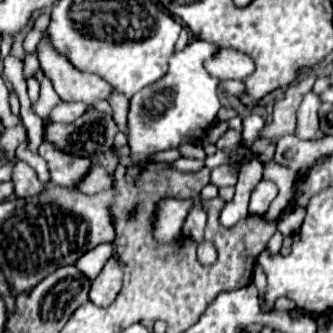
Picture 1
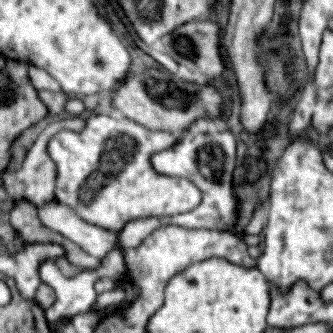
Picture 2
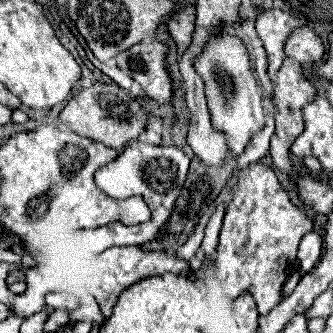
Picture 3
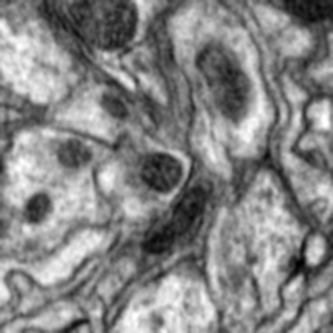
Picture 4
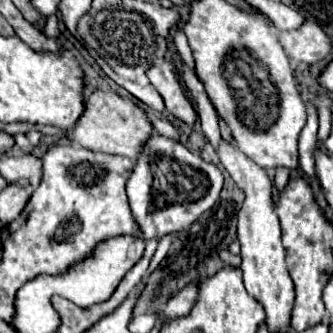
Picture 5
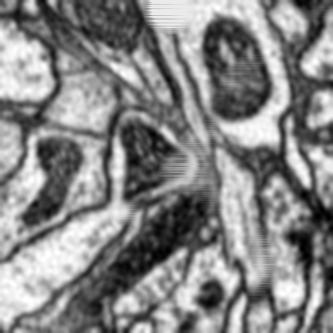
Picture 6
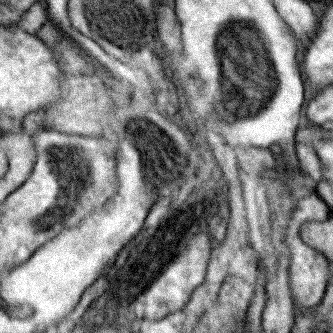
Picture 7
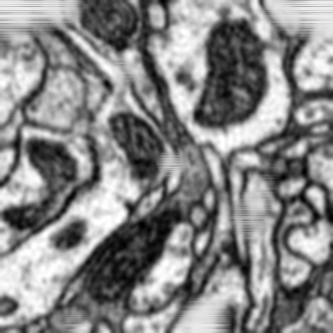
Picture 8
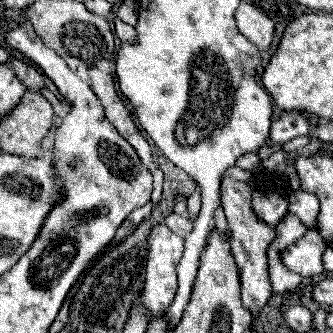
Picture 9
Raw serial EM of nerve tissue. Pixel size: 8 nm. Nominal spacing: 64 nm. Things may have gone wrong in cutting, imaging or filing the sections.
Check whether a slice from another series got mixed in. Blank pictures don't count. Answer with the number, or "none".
1

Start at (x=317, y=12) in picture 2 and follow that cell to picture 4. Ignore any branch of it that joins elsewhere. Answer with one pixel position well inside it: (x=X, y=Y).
(x=271, y=21)

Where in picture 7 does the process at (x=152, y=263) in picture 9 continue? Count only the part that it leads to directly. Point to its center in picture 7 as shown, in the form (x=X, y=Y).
(x=169, y=294)

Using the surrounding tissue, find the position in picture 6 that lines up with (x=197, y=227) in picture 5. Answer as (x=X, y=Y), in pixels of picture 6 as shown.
(x=178, y=207)

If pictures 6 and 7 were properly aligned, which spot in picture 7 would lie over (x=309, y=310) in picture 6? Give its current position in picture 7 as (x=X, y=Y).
(x=327, y=305)

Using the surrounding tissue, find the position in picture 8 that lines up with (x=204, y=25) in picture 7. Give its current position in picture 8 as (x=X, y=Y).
(x=196, y=25)

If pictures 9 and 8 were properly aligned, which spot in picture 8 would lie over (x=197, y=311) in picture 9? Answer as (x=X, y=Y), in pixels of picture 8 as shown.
(x=207, y=292)

